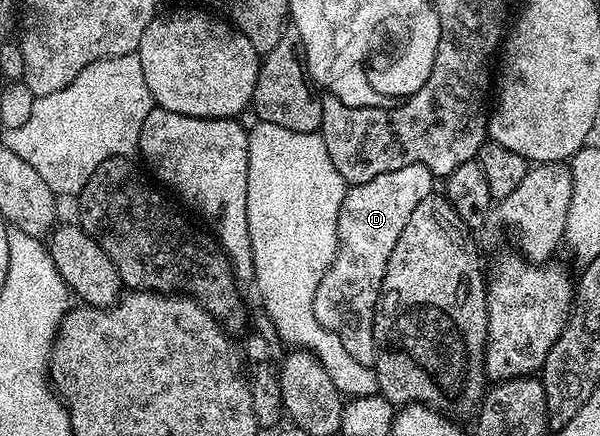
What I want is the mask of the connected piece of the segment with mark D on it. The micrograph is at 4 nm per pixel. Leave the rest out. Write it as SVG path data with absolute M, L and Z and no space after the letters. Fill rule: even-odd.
M412 164L379 174L371 182L354 184L346 191L337 219L337 253L319 282L319 290L315 290L313 309L323 327L331 330L331 334L339 334L339 342L343 342L351 358L372 362L377 356L373 315L383 274L391 250L395 250L395 242L399 242L399 234L403 234L403 226L407 226L415 206L434 195L433 183L433 171L422 164Z

